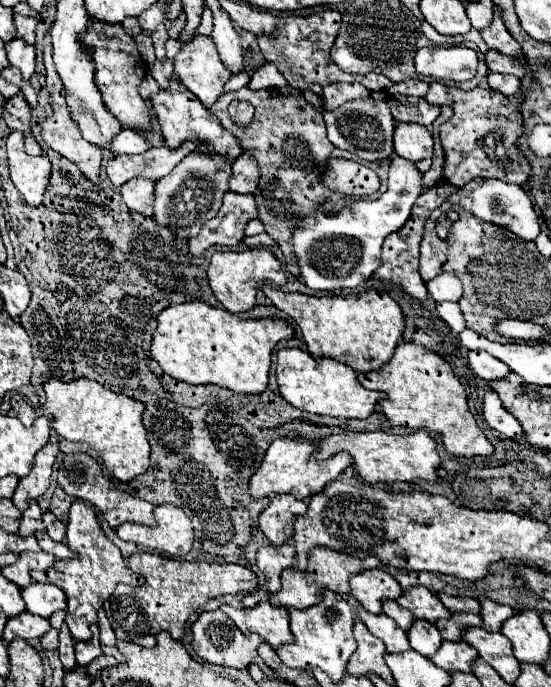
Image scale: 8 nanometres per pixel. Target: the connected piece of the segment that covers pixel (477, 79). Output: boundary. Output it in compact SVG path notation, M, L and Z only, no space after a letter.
M479 51L477 53L479 55L479 71L477 71L477 75L473 77L473 79L469 79L469 81L465 81L465 83L453 83L453 85L457 85L459 89L463 89L463 91L471 91L471 89L475 89L475 87L479 87L485 79L487 79L487 73L489 73L489 69L487 69L487 65L485 65L485 55Z

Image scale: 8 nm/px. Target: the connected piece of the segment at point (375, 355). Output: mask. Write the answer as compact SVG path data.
M263 285L261 291L273 301L277 309L297 321L313 359L333 357L353 367L355 373L367 373L385 365L391 359L397 341L405 331L401 307L383 291L369 289L347 297L283 293L273 289L271 285Z

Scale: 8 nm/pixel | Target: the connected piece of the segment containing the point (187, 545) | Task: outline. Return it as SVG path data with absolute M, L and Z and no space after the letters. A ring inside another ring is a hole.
M159 505L153 513L157 517L155 527L141 527L133 523L121 525L115 529L119 539L137 543L147 551L183 559L193 547L193 527L189 517L185 517L175 505Z

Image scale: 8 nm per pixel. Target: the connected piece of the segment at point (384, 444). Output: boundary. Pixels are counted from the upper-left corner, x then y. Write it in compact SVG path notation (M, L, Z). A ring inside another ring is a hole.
M359 431L359 433L341 433L341 435L327 435L315 441L315 459L327 459L345 451L353 457L353 469L367 481L367 483L393 483L393 481L417 481L437 479L439 455L435 451L435 441L427 431L415 431L409 435L389 435L385 431Z

